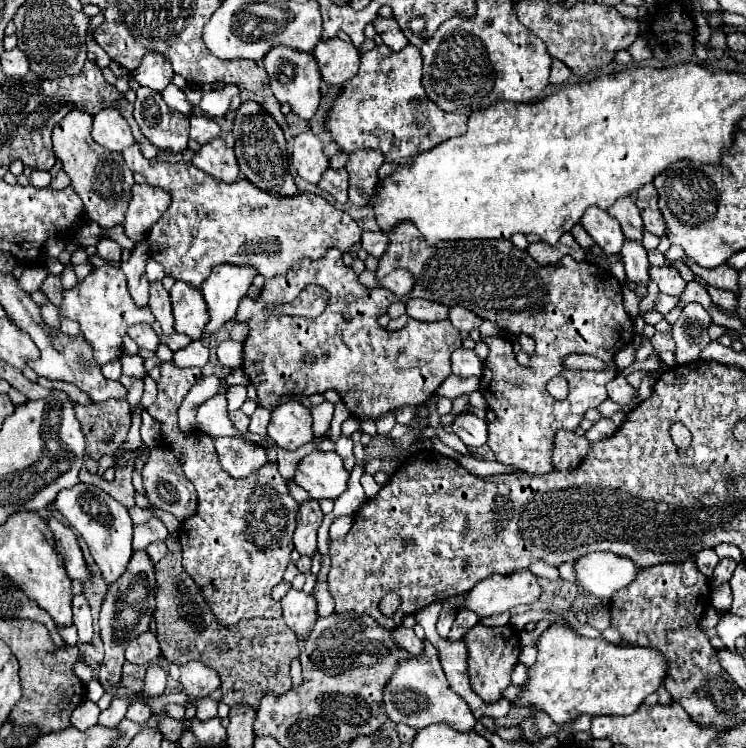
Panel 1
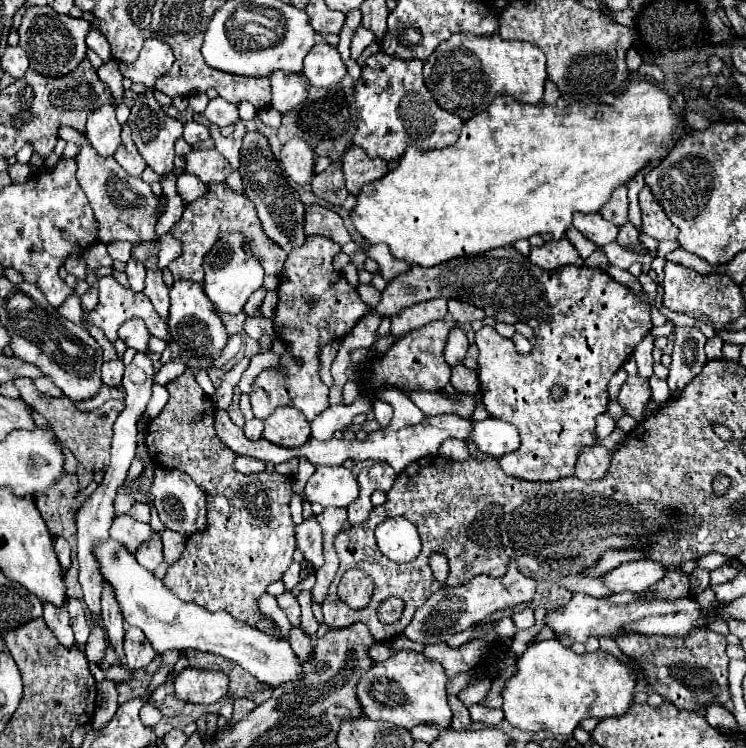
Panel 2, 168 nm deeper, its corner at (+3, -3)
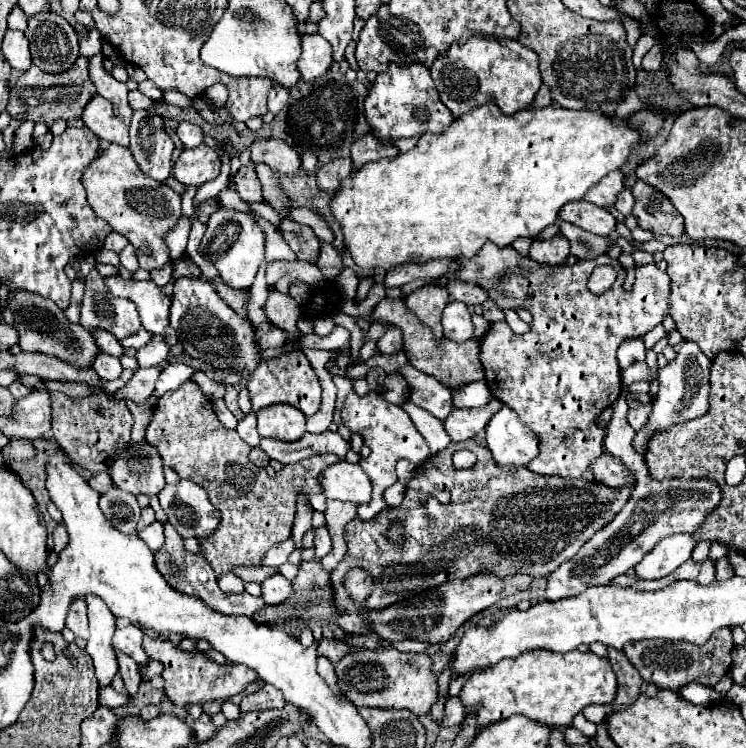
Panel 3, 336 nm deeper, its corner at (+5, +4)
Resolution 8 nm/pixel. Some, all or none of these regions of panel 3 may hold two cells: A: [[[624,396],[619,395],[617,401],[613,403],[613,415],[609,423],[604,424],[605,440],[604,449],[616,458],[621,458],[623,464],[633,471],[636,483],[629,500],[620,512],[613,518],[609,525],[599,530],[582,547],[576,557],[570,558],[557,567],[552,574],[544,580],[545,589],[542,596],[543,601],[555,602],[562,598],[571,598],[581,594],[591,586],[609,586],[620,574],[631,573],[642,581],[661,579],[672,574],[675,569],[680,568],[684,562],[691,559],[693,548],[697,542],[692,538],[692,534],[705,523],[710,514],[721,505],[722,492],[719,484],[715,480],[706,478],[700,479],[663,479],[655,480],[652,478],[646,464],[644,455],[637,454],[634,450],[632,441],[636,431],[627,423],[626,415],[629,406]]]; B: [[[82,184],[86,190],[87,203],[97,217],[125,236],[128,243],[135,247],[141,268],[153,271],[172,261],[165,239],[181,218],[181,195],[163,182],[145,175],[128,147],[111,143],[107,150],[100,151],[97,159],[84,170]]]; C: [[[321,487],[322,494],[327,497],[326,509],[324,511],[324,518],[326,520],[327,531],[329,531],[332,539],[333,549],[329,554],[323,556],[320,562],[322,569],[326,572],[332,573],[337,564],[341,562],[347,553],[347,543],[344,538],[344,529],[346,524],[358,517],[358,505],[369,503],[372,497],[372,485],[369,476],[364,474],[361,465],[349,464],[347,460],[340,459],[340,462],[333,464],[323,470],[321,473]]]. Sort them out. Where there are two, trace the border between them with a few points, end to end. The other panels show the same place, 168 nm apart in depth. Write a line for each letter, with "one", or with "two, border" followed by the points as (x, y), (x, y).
A: two, border (691, 535), (687, 532), (678, 532), (664, 537), (632, 569), (633, 571)
B: one
C: two, border (328, 499), (346, 500), (357, 505)

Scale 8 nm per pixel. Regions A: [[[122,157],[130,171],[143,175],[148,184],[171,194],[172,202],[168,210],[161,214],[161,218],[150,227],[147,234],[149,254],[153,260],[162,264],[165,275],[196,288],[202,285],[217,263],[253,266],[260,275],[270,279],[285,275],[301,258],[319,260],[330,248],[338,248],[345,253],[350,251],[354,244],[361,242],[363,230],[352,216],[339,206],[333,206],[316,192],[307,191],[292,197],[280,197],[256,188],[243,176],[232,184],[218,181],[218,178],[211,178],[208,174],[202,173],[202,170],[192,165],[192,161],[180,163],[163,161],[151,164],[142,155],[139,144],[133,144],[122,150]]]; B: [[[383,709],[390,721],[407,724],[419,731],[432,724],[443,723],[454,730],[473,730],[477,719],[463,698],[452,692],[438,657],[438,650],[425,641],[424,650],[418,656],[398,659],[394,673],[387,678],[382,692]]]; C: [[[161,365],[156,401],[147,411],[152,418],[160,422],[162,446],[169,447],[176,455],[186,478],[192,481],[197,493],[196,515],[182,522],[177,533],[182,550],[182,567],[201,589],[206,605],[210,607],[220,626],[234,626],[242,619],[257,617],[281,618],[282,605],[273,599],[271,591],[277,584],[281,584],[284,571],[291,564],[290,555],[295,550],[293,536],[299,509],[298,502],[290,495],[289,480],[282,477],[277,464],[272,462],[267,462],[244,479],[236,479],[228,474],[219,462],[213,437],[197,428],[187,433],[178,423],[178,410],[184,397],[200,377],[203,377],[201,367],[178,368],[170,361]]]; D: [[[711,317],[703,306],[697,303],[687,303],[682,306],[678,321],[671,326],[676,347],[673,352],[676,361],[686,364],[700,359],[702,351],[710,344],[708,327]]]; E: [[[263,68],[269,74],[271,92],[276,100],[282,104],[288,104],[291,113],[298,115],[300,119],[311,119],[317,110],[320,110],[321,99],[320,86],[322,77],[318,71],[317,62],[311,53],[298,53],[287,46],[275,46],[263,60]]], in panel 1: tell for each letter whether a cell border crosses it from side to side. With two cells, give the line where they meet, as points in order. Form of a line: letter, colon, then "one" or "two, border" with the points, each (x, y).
A: one
B: one
C: one
D: one
E: one

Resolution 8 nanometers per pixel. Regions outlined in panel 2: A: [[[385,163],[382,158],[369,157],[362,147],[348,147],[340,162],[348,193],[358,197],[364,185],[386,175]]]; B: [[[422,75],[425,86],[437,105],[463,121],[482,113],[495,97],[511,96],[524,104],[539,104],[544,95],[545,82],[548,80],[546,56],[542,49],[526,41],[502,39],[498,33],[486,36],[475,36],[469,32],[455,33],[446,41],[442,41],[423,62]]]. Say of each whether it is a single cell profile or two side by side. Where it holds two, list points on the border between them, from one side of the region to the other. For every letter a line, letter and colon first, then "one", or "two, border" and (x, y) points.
A: one
B: one

